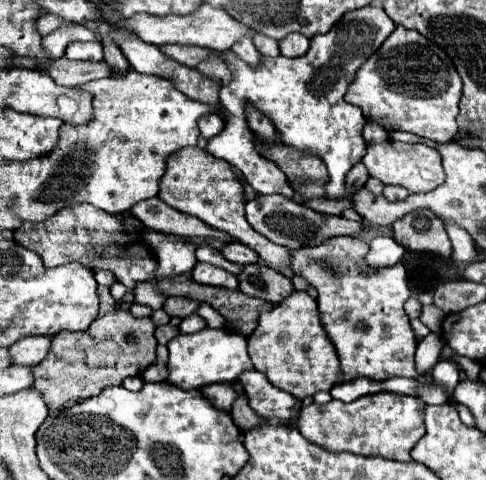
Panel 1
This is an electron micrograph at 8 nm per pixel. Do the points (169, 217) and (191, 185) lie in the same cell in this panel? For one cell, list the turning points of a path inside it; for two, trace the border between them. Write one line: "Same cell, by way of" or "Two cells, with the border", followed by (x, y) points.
Two cells, with the border (158, 196), (169, 206), (185, 214), (196, 216), (199, 220), (216, 228), (218, 231), (227, 232), (233, 240)

